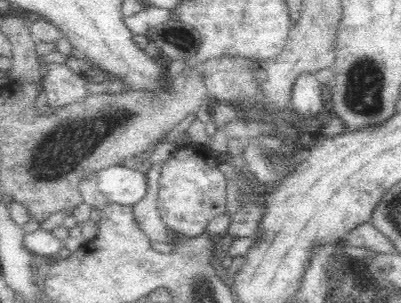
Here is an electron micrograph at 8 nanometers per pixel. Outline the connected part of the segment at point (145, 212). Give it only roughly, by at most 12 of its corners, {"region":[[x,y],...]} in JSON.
{"region":[[162,166],[146,172],[148,194],[132,210],[132,224],[158,246],[174,238],[158,210]]}

